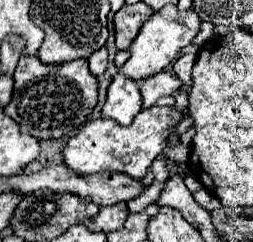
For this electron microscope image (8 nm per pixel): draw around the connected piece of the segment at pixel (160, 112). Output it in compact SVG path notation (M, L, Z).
M152 106L136 114L130 126L120 126L116 120L98 118L72 136L62 152L64 164L78 174L96 174L96 172L122 172L132 178L144 178L154 158L166 148L166 138L172 128L178 124L180 112L168 106Z

